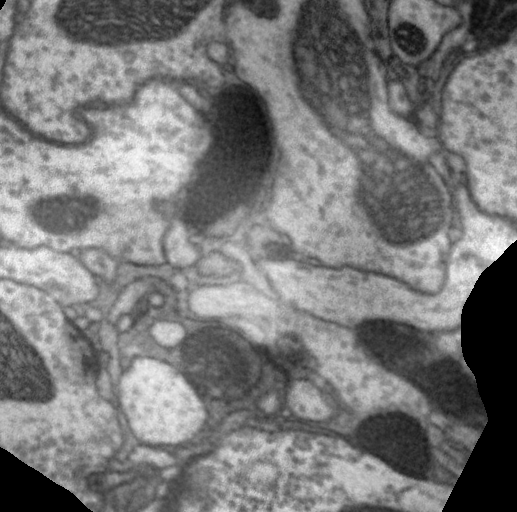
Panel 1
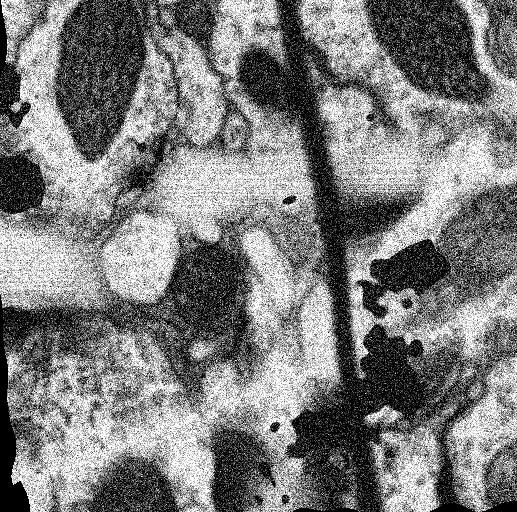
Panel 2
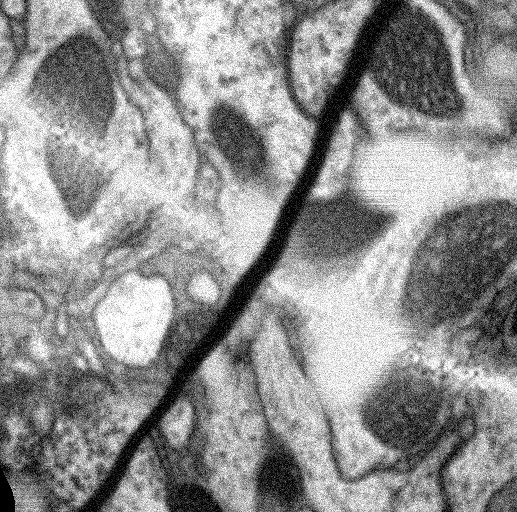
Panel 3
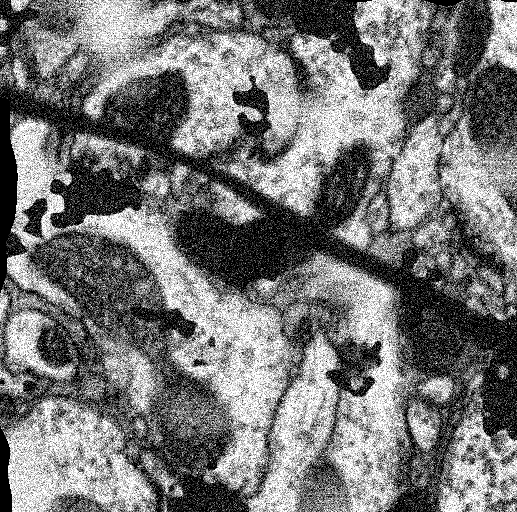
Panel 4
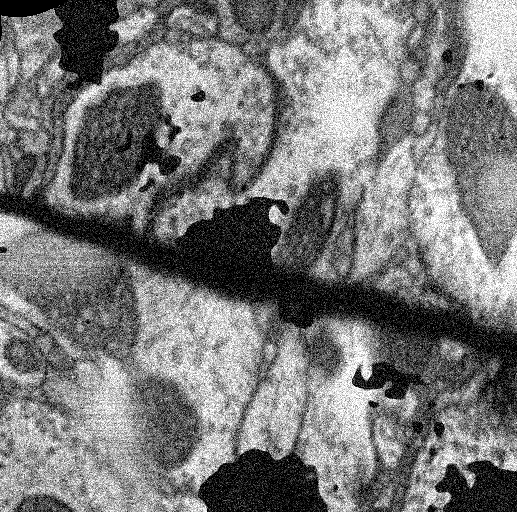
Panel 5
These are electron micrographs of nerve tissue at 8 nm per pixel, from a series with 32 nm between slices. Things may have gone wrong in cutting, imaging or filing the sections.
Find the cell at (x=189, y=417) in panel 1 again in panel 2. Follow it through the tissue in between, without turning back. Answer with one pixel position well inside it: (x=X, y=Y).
(x=140, y=262)

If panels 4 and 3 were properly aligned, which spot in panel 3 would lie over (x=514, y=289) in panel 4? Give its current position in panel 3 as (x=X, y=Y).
(x=89, y=266)

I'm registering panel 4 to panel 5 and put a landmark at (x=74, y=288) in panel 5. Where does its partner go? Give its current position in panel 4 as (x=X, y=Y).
(x=105, y=282)

